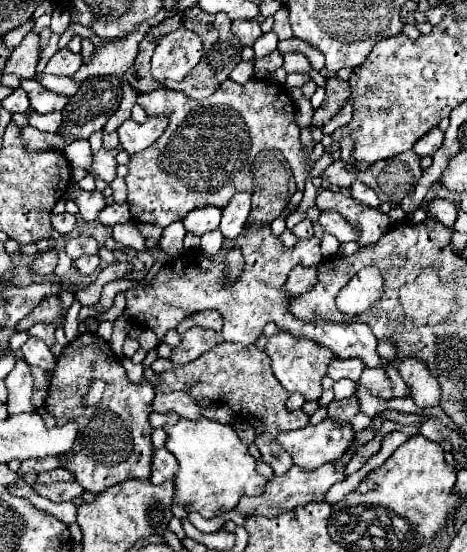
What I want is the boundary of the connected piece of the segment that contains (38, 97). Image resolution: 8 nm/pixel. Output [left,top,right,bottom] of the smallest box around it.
[21,79,69,113]

